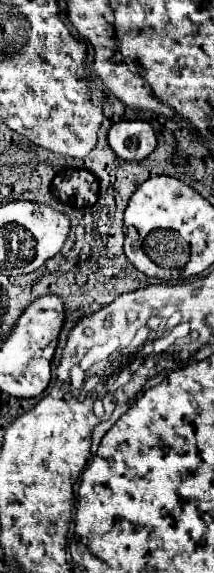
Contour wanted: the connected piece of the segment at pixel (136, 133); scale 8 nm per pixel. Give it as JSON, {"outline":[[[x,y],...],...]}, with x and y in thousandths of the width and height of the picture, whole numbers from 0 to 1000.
{"outline":[[[556,211],[509,225],[519,260],[593,281],[659,281],[724,260],[724,229],[687,211]]]}

